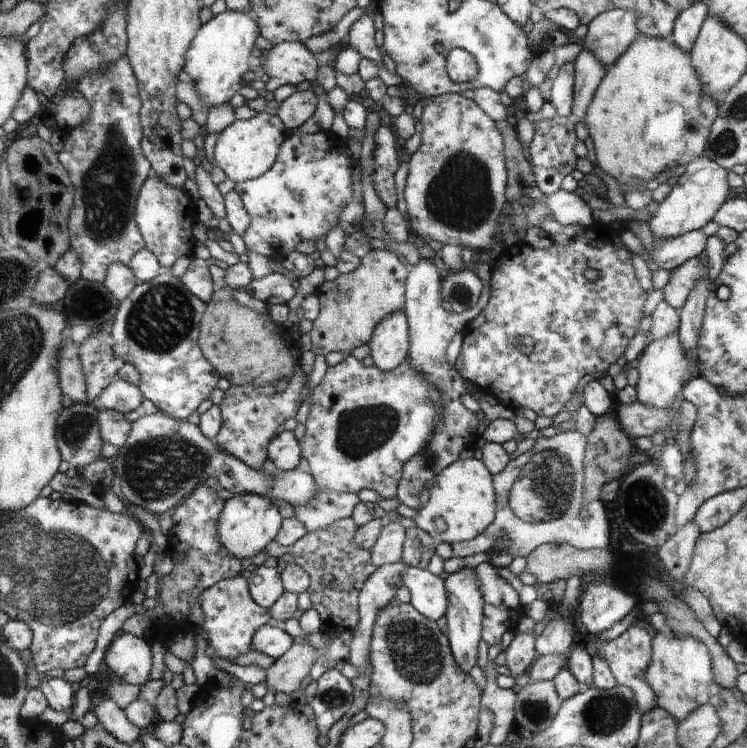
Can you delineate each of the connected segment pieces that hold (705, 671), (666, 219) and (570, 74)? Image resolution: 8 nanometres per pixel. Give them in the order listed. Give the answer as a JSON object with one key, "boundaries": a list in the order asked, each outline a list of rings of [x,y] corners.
{"boundaries":[[[[657,630],[653,644],[651,644],[651,662],[649,668],[645,670],[645,680],[647,686],[653,690],[657,698],[657,708],[667,710],[677,722],[689,716],[695,708],[703,706],[709,698],[709,684],[715,680],[709,670],[709,654],[707,646],[693,636],[671,636],[665,638]]],[[[699,156],[699,160],[689,162],[685,166],[685,172],[677,178],[667,198],[657,206],[653,218],[649,218],[649,228],[655,236],[661,240],[671,240],[675,236],[683,236],[687,232],[699,232],[729,198],[729,184],[727,184],[727,172],[721,164],[707,156]]],[[[563,64],[553,78],[551,84],[551,96],[549,104],[557,110],[557,116],[571,118],[571,106],[573,106],[573,84],[575,84],[575,66]]]]}

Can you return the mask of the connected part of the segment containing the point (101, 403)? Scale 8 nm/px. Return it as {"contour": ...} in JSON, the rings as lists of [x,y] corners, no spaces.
{"contour":[[[117,380],[113,382],[103,396],[99,396],[97,402],[91,402],[99,412],[101,410],[117,410],[121,414],[129,414],[133,410],[137,410],[145,400],[145,394],[141,392],[139,386],[127,382],[127,380]]]}

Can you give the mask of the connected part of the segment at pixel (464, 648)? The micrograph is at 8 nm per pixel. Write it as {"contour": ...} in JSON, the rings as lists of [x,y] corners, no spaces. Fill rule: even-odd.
{"contour":[[[459,568],[455,574],[449,574],[443,580],[443,586],[445,586],[445,598],[449,600],[447,602],[447,612],[445,612],[447,630],[449,630],[449,646],[451,646],[453,658],[461,666],[461,670],[465,674],[469,674],[469,670],[475,666],[477,644],[479,644],[479,620],[483,620],[481,606],[485,606],[485,604],[481,604],[483,594],[481,594],[481,588],[479,588],[479,582],[477,582],[475,568]],[[451,624],[453,624],[453,630],[455,630],[453,636],[451,636]],[[459,628],[463,632],[459,632]]]}

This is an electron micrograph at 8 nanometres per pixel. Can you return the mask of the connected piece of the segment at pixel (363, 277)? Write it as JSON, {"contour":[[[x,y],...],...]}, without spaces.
{"contour":[[[369,248],[351,274],[341,274],[329,284],[325,282],[323,292],[317,294],[321,300],[321,314],[309,332],[311,352],[327,356],[333,350],[341,350],[349,356],[353,348],[369,344],[375,326],[393,312],[403,310],[405,280],[405,268],[391,250]]]}

